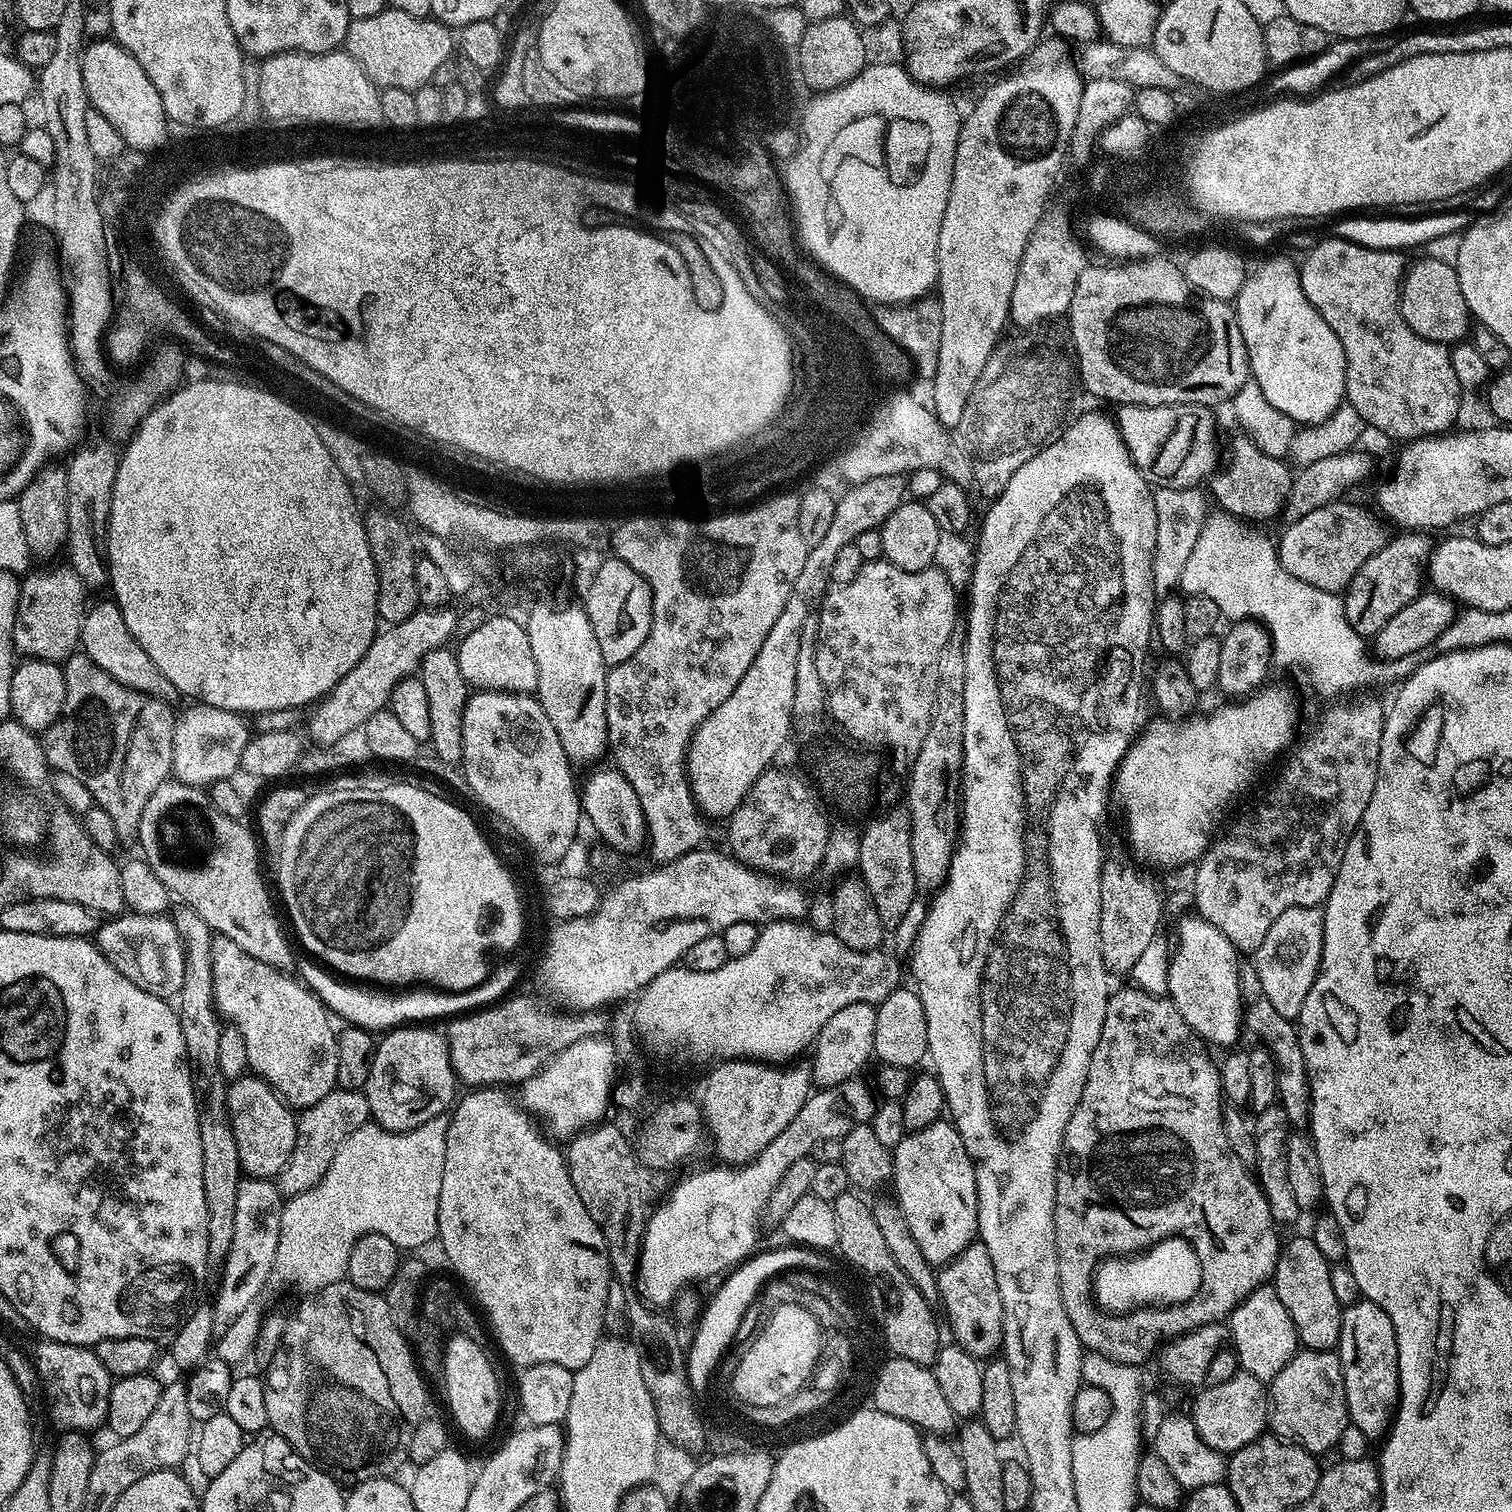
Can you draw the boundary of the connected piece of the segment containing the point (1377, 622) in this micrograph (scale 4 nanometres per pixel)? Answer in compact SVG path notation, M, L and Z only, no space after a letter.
M1406 530L1396 535L1400 536L1393 540L1391 537L1374 555L1366 558L1366 562L1362 562L1343 593L1346 622L1350 622L1359 636L1375 638L1378 630L1382 630L1382 626L1386 626L1386 622L1390 622L1390 618L1402 610L1402 606L1406 606L1422 591L1420 580L1422 584L1434 540L1424 530Z

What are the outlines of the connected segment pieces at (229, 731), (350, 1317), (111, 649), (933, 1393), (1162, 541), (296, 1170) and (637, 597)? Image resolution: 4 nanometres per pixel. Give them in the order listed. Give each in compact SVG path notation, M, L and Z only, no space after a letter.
M189 703L189 708L176 717L174 726L174 754L172 776L181 784L207 789L219 780L235 777L240 768L242 750L246 750L250 739L248 724L238 712L227 712L218 706Z
M347 1279L339 1280L337 1284L331 1284L325 1288L311 1293L296 1308L296 1313L291 1314L285 1326L284 1337L273 1361L263 1373L262 1379L266 1390L266 1418L268 1428L275 1435L282 1437L301 1458L310 1462L314 1467L322 1469L327 1476L344 1486L365 1484L367 1480L383 1480L395 1477L396 1471L403 1464L409 1463L408 1451L410 1442L416 1433L416 1427L425 1419L424 1407L428 1404L428 1392L424 1389L424 1380L418 1361L412 1351L409 1337L400 1333L401 1325L390 1314L390 1306L387 1299L379 1292L362 1290L354 1286Z
M105 598L101 604L93 603L88 611L84 613L84 625L80 635L82 651L90 657L110 678L122 682L122 686L133 688L144 694L150 694L165 702L177 699L176 687L150 662L150 654L138 646L138 638L130 634L130 626L126 626L126 618L122 618L122 610L117 606L115 600Z
M901 1356L888 1358L880 1365L879 1383L877 1399L885 1411L904 1416L903 1421L910 1422L924 1434L948 1436L957 1431L958 1417L946 1403L942 1389L938 1387L938 1378L934 1378L931 1367L910 1362Z
M1164 487L1157 489L1153 496L1155 510L1155 550L1152 555L1152 588L1157 597L1169 595L1180 582L1183 567L1190 558L1198 535L1208 517L1207 497L1195 488Z
M335 1088L326 1094L326 1098L322 1098L322 1102L314 1102L314 1106L303 1109L296 1117L294 1150L278 1175L281 1196L287 1198L314 1190L314 1186L322 1182L326 1170L330 1170L330 1162L334 1162L338 1146L342 1146L342 1142L346 1142L346 1138L350 1138L358 1126L369 1123L369 1120L368 1100L363 1091Z
M607 558L608 560L599 561L596 564L597 574L594 576L594 582L586 584L584 600L582 606L590 618L590 626L594 630L594 638L598 638L598 646L602 650L602 658L605 664L621 664L646 642L646 634L650 634L650 622L652 621L652 591L650 586L640 574L635 572L630 566L626 566L621 560Z

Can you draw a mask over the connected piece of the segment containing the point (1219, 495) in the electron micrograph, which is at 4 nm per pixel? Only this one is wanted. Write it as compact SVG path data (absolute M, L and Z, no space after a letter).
M1237 435L1232 440L1232 449L1229 452L1227 449L1222 467L1210 480L1210 485L1212 484L1210 496L1212 500L1216 499L1215 507L1244 522L1268 520L1271 516L1279 517L1290 494L1293 469L1288 469L1283 459L1264 454L1249 436Z

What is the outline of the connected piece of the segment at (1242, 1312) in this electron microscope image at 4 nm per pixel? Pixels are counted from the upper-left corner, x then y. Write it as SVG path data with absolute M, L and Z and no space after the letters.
M1271 1283L1255 1288L1234 1309L1230 1317L1230 1327L1237 1365L1259 1380L1272 1381L1278 1370L1282 1370L1282 1366L1286 1366L1286 1362L1290 1362L1290 1358L1298 1351L1296 1327L1290 1314L1286 1314L1286 1306L1282 1306L1282 1298L1278 1298Z

